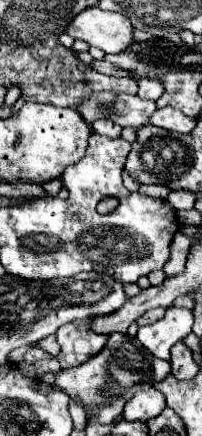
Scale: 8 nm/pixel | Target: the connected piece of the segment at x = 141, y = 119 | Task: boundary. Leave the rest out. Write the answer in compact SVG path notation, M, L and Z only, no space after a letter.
M98 92L92 94L86 102L78 106L82 118L92 124L98 118L110 118L120 126L140 128L150 122L156 104L152 100L142 100L132 94L114 94L114 92Z

